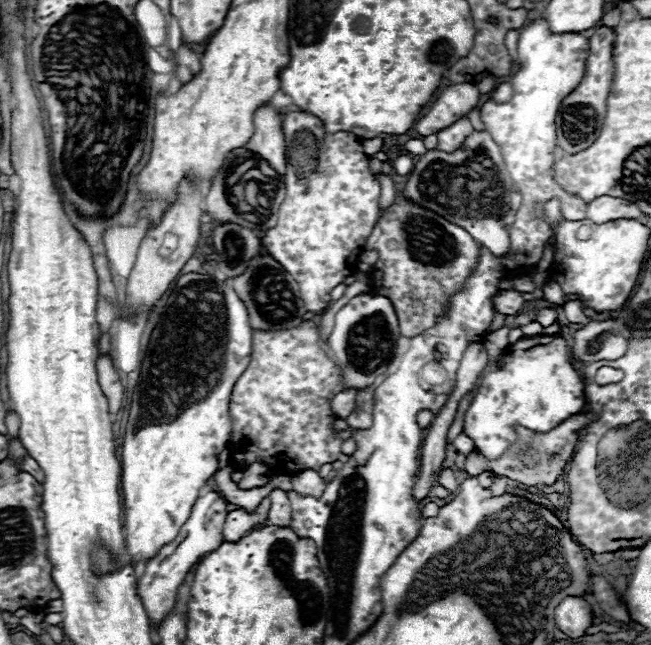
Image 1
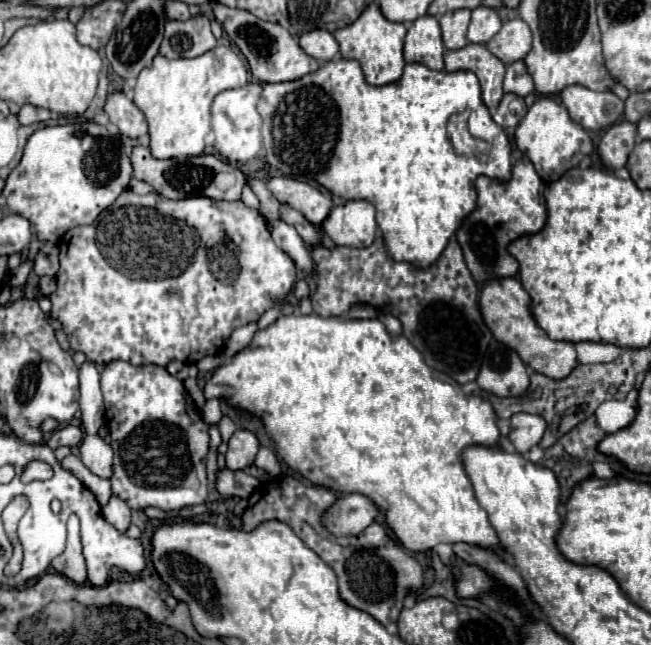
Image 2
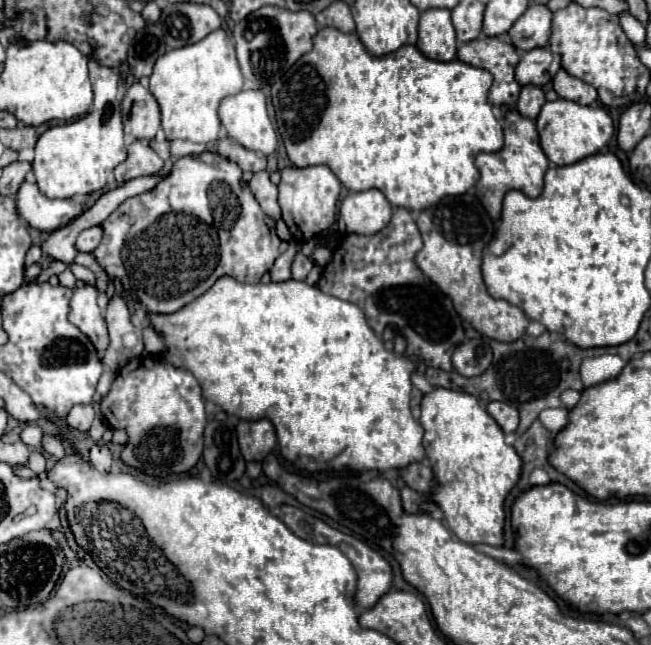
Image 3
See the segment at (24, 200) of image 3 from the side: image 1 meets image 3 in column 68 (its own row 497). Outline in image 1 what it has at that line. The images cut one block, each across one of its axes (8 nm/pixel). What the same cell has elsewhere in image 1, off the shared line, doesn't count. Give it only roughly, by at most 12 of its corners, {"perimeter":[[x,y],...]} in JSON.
{"perimeter":[[226,500],[192,506],[176,540],[148,562],[136,592],[154,628],[200,558],[224,542]]}

